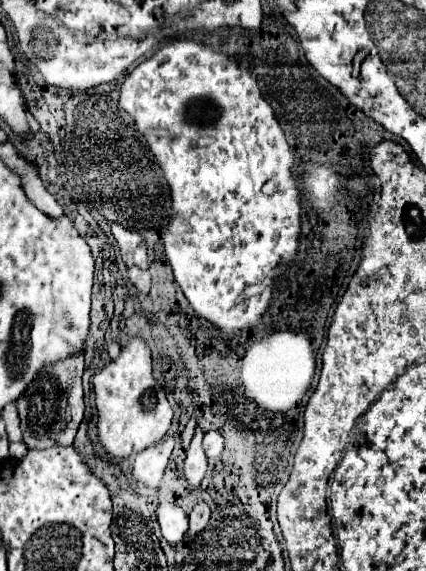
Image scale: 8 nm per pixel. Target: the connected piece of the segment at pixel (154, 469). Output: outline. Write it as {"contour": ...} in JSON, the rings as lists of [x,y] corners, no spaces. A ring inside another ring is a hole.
{"contour":[[[166,437],[158,445],[148,447],[146,451],[142,451],[134,457],[132,479],[138,487],[156,489],[160,485],[164,469],[168,465],[168,459],[170,459],[170,453],[172,453],[172,447],[174,447],[174,439]]]}

